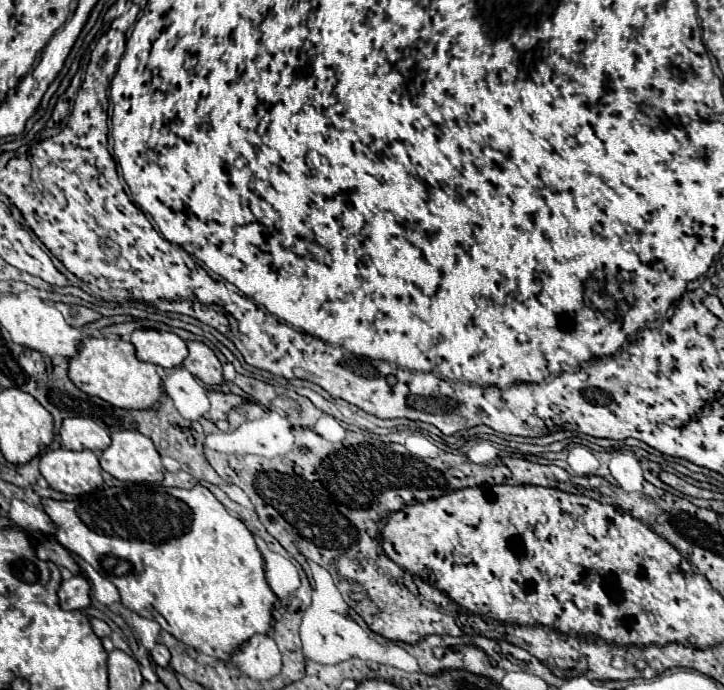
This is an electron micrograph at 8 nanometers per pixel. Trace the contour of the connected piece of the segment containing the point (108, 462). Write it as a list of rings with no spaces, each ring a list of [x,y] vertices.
[[[117,431],[101,455],[101,467],[119,481],[163,481],[161,457],[149,437],[139,431]]]

